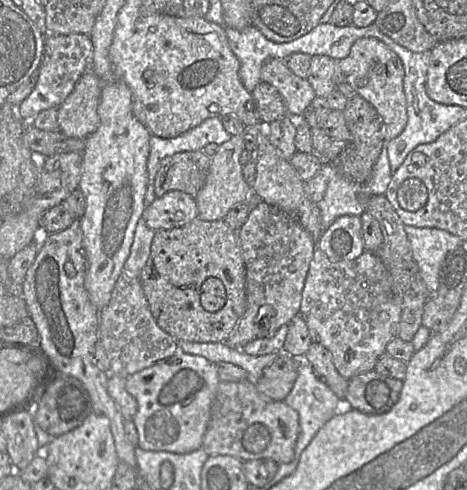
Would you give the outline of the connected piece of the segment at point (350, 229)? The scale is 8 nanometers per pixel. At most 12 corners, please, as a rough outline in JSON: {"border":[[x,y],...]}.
{"border":[[338,217],[317,247],[334,262],[363,252],[361,220]]}

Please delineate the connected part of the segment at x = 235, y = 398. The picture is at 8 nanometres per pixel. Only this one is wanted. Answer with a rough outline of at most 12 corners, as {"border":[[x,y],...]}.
{"border":[[248,379],[220,381],[201,449],[294,458],[299,415]]}

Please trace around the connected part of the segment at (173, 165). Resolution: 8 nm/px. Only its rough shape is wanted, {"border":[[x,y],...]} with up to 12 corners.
{"border":[[203,151],[162,160],[154,179],[157,197],[181,191],[195,197],[211,157]]}

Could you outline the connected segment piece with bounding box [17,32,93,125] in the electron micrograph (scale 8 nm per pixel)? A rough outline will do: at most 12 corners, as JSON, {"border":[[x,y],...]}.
{"border":[[46,32],[36,85],[17,107],[28,125],[58,108],[92,69],[89,35]]}

